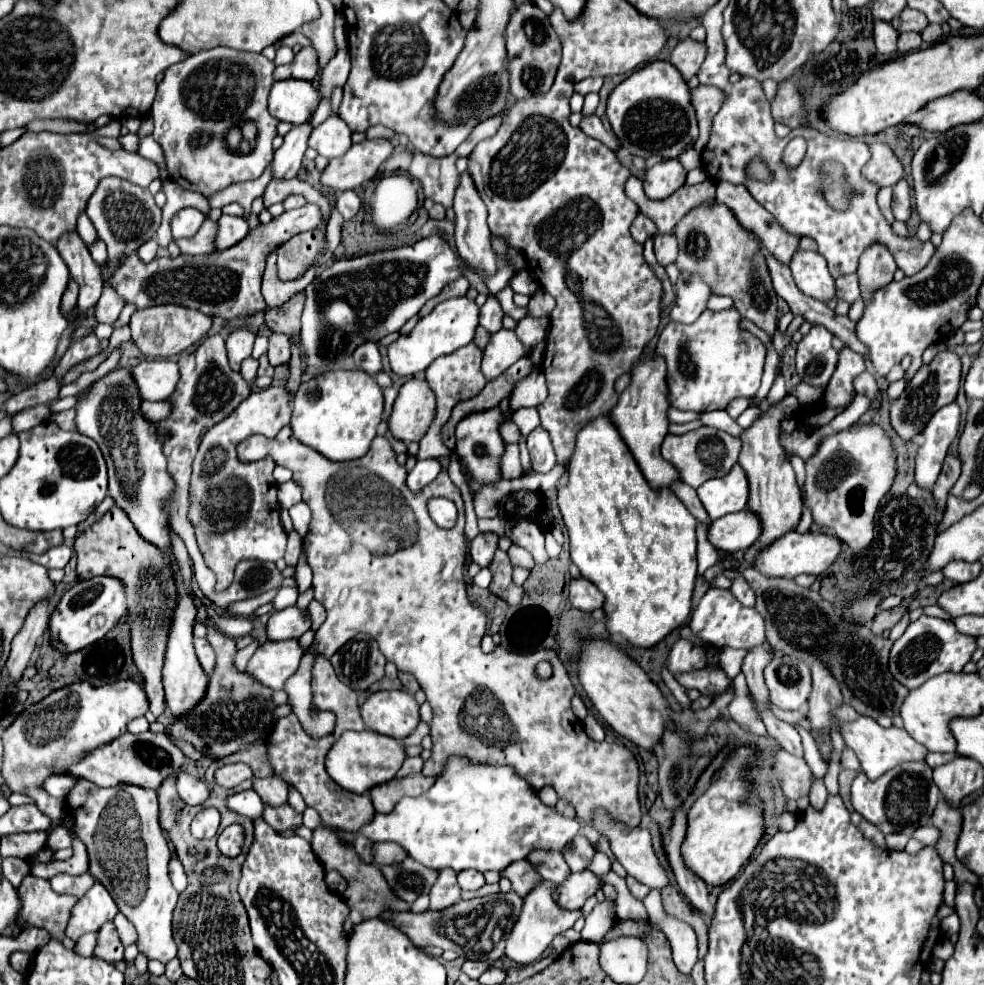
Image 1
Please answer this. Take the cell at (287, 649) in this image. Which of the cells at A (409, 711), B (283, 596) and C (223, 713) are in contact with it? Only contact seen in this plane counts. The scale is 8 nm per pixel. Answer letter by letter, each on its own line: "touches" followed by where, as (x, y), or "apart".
A: apart
B: apart
C: touches (257, 680)

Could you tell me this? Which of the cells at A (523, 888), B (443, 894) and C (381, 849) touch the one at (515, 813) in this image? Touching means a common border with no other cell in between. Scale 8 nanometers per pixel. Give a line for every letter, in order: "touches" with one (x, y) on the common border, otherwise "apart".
A: touches (512, 863)
B: touches (448, 868)
C: touches (396, 844)

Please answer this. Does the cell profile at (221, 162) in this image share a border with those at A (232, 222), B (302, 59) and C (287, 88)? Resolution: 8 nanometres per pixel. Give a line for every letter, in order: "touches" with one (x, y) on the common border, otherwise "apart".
A: apart
B: touches (272, 74)
C: touches (267, 103)

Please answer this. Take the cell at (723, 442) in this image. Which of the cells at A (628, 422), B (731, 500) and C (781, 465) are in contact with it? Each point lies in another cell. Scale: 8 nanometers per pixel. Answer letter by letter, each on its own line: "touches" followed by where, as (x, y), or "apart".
A: touches (669, 461)
B: touches (717, 476)
C: touches (740, 449)

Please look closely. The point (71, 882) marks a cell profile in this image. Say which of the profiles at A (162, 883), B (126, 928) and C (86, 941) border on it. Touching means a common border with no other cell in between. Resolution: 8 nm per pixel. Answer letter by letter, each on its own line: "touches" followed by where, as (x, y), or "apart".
A: touches (92, 875)
B: apart
C: apart

